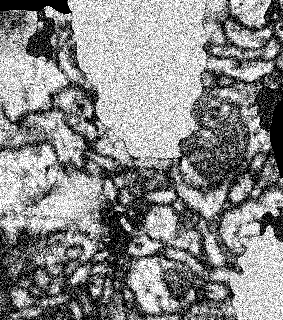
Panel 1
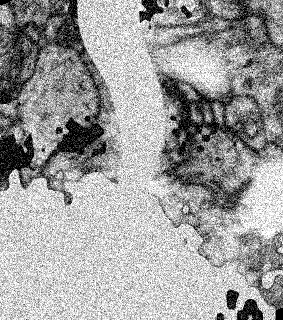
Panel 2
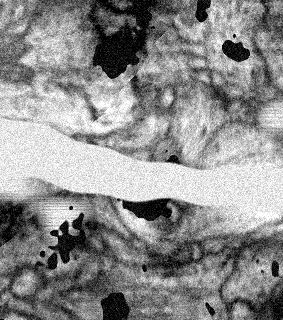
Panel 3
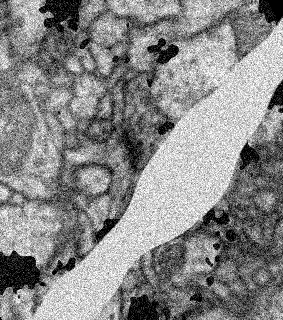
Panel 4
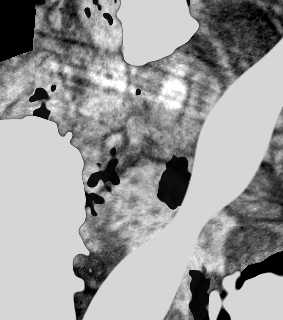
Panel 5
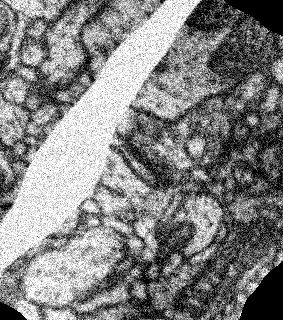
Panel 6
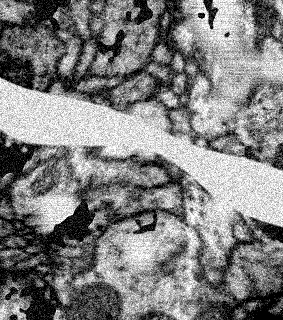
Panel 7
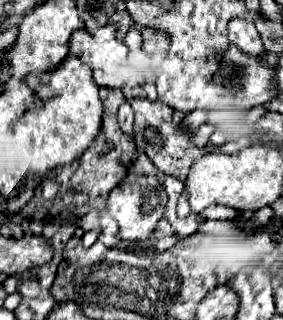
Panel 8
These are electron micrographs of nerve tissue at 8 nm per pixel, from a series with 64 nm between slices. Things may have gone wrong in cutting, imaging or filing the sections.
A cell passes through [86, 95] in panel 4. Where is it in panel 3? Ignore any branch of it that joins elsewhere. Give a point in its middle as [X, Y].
[192, 24]

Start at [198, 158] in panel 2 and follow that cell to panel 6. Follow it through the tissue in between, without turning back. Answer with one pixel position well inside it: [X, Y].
[63, 63]

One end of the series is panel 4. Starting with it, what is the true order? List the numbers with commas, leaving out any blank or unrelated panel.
4, 1, 6, 7, 8, 5, 3, 2

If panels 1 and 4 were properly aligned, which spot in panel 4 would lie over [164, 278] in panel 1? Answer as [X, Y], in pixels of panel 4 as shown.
[183, 249]

